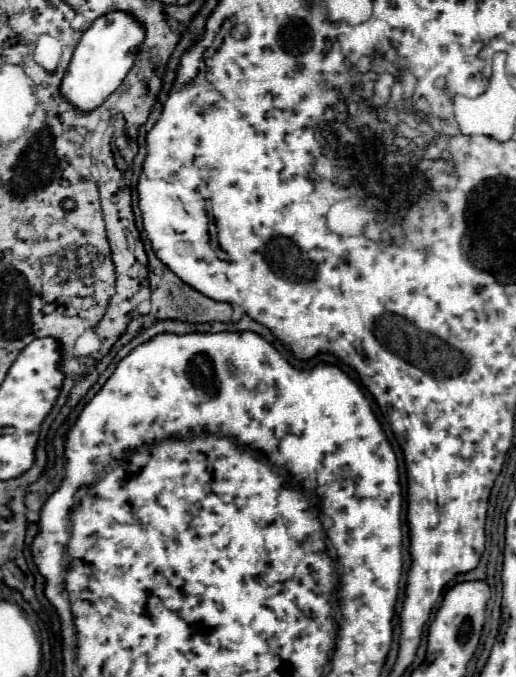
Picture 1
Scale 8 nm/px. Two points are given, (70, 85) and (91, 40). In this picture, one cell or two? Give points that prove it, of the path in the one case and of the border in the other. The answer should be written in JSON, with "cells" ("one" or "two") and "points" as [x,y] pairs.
{"cells":"one","points":[[89,68]]}

